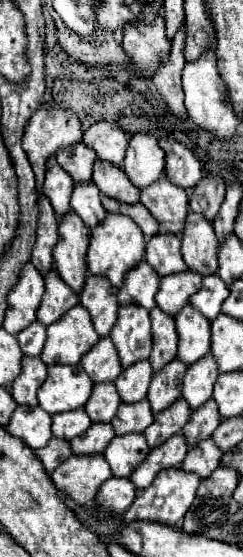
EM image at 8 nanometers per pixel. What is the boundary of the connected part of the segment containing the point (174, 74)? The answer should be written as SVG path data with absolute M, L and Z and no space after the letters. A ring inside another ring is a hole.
M181 25L171 41L171 51L167 61L161 63L161 67L153 75L153 83L157 91L163 95L171 111L181 119L187 117L187 111L183 105L183 89L181 89L181 71L185 67L183 41L185 41L185 27Z

